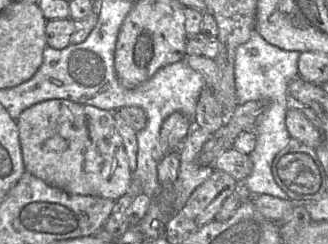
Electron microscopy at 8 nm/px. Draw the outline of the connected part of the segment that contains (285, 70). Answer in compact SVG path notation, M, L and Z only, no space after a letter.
M255 29L252 31L250 39L246 43L238 46L238 48L236 50L235 63L234 63L234 78L235 78L235 86L236 86L236 92L237 92L238 105L244 104L244 103L249 102L249 101L263 101L263 102L266 103L263 112L256 119L254 129L245 130L245 131L254 131L255 134L256 134L255 148L249 154L253 168L252 168L250 175L244 180L244 182L240 183L240 187L245 188L251 195L267 194L267 195L277 197L277 198L282 199L282 200L289 200L287 194L276 183L276 181L273 177L273 174L272 174L271 166L272 166L272 162L273 162L275 156L289 143L289 141L291 139L291 137L288 133L286 124L285 124L286 113L287 113L288 108L291 106L291 101L290 101L289 95L288 95L288 85L292 80L299 77L298 76L298 59L299 59L299 56L300 56L300 53L301 52L298 52L298 51L286 51L286 50L283 50L281 48L278 48L276 46L269 44Z

